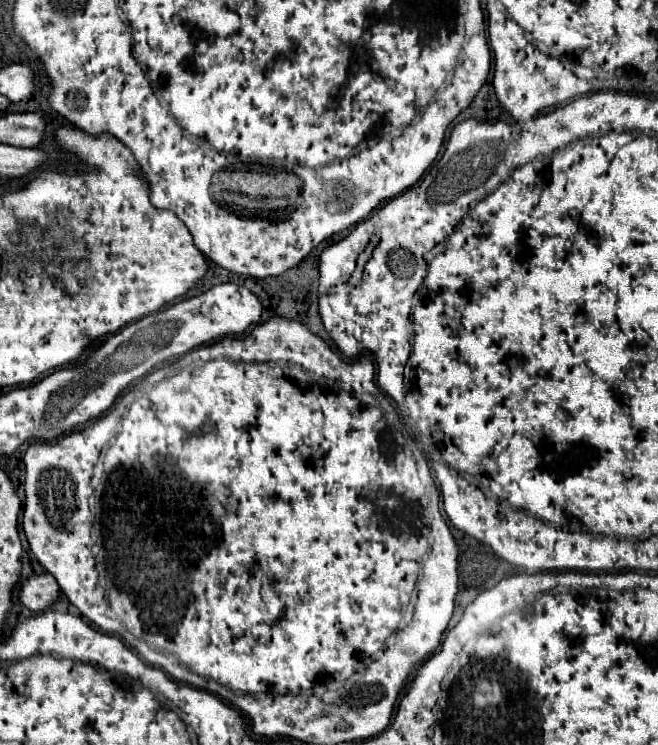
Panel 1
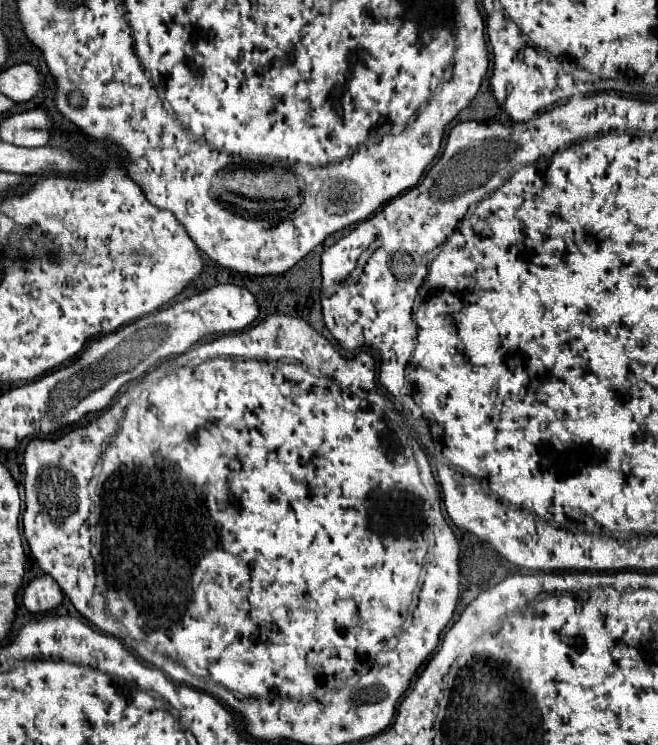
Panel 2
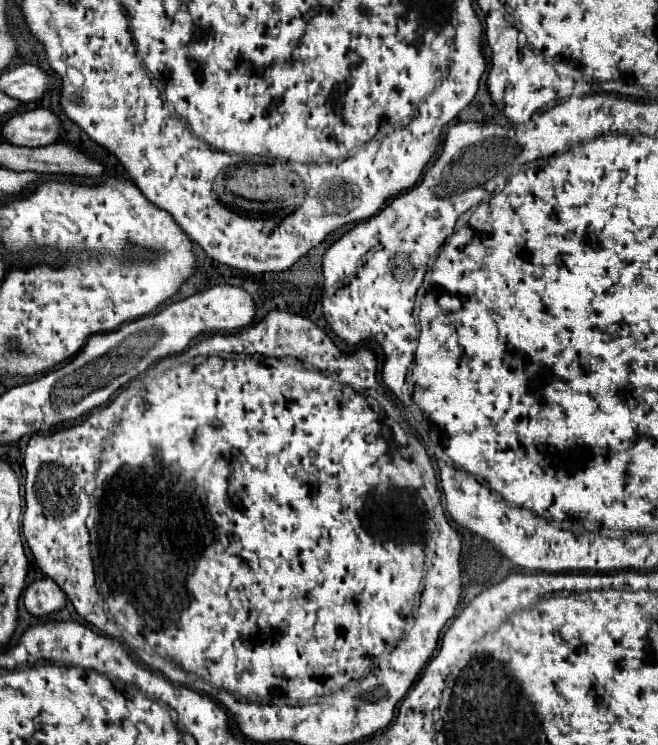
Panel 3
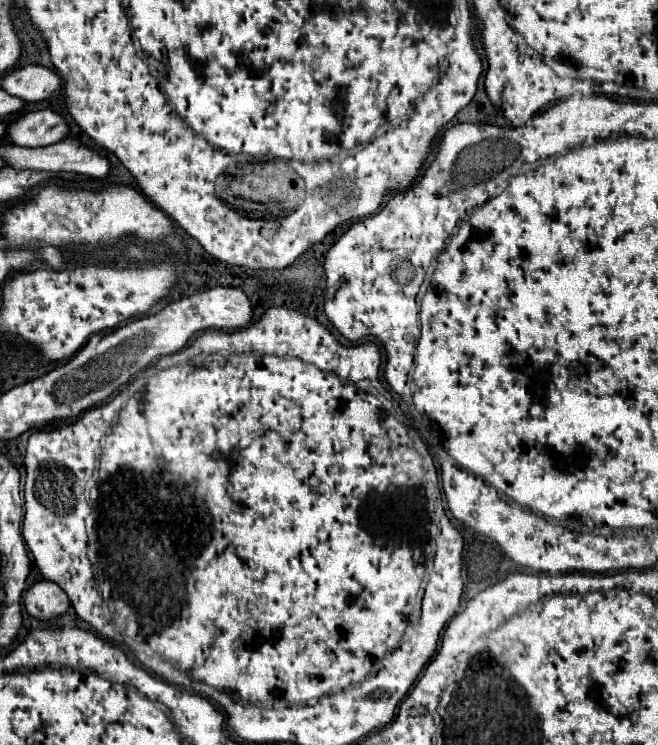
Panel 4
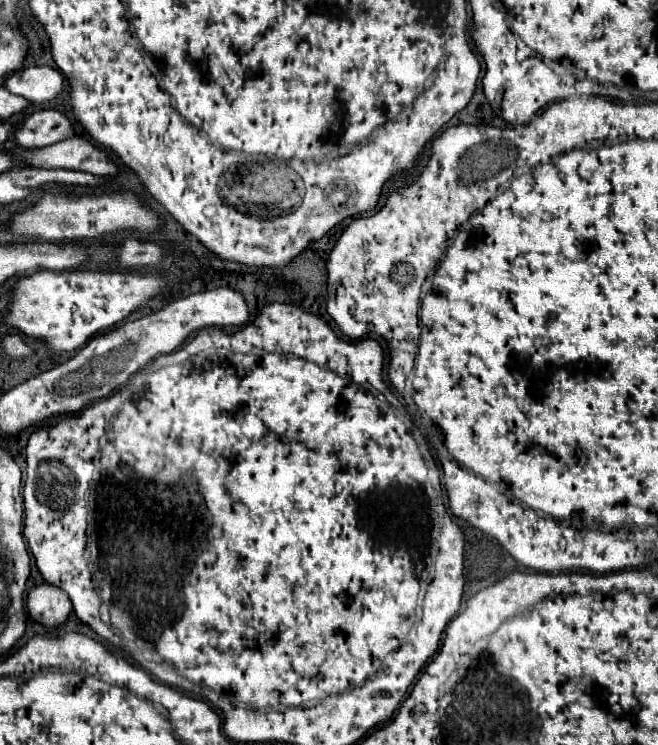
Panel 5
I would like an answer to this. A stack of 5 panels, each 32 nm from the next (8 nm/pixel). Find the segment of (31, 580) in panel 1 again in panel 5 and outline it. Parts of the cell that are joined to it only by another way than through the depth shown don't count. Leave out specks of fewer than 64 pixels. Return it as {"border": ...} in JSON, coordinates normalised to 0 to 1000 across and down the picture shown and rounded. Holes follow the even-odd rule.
{"border":[[[64,781],[40,797],[40,819],[46,830],[67,838],[73,846],[82,846],[103,830],[109,811],[97,792]]]}

